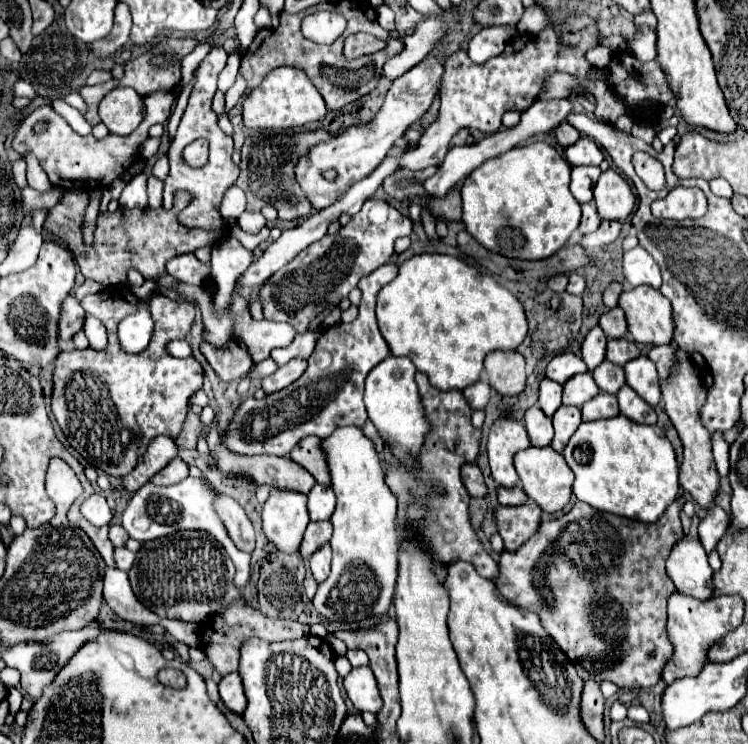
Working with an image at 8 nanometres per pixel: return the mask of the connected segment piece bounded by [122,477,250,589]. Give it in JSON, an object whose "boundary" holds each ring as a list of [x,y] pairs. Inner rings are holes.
{"boundary":[[[186,477],[184,481],[170,487],[156,487],[152,483],[146,483],[130,499],[122,515],[122,527],[128,531],[132,539],[140,543],[166,537],[178,531],[206,531],[222,543],[222,547],[228,551],[230,559],[234,561],[236,567],[234,583],[242,589],[250,577],[250,555],[236,549],[236,545],[230,541],[230,535],[226,535],[226,527],[222,525],[222,521],[218,521],[218,513],[214,513],[214,489],[208,487],[202,479]]]}

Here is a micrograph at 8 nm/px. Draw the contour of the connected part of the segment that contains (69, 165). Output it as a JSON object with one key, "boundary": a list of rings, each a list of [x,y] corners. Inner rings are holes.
{"boundary":[[[158,91],[158,93],[150,93],[144,97],[146,103],[146,115],[144,121],[138,125],[138,129],[134,133],[130,133],[128,137],[121,137],[109,133],[103,140],[96,141],[92,135],[90,137],[80,137],[62,115],[58,115],[50,103],[40,105],[38,109],[34,109],[18,127],[14,139],[12,139],[12,149],[20,155],[32,153],[38,161],[40,167],[48,173],[50,181],[58,187],[64,189],[102,189],[106,185],[110,185],[114,179],[118,179],[140,155],[140,145],[148,139],[148,129],[156,123],[164,123],[170,115],[170,107],[174,103],[174,91]],[[38,119],[48,119],[48,129],[42,135],[34,135],[34,123]]]}

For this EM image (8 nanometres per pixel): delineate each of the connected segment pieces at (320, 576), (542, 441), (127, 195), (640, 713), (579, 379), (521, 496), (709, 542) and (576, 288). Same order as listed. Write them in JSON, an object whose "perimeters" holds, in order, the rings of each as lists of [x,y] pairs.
{"perimeters":[[[[324,545],[322,549],[318,549],[318,551],[310,557],[310,571],[312,571],[316,583],[326,581],[326,577],[330,575],[330,559],[332,559],[330,545]]],[[[534,405],[534,407],[530,407],[526,411],[524,421],[526,421],[526,431],[530,435],[530,443],[534,447],[546,447],[546,445],[550,445],[550,441],[554,437],[552,419],[546,417],[538,405]]],[[[138,173],[122,191],[120,199],[118,199],[120,207],[140,207],[144,209],[148,205],[148,197],[146,197],[146,173]]],[[[630,705],[628,707],[628,719],[636,723],[648,723],[648,711],[642,705]]],[[[592,373],[574,375],[568,383],[564,383],[562,403],[564,403],[564,405],[582,407],[586,401],[590,401],[592,397],[596,397],[598,393],[600,393],[600,389],[598,389],[598,385],[594,383]]],[[[500,487],[498,489],[498,501],[500,501],[500,505],[518,507],[518,505],[524,505],[528,501],[528,497],[526,497],[526,493],[524,493],[522,487],[514,487],[514,489]]],[[[716,505],[710,507],[706,511],[706,515],[702,517],[702,521],[698,525],[698,537],[700,537],[700,541],[708,553],[716,547],[718,539],[728,531],[728,523],[730,523],[728,513]]],[[[570,273],[570,283],[568,283],[568,289],[566,291],[572,293],[572,295],[582,295],[584,287],[586,287],[584,277],[578,275],[578,273]]]]}

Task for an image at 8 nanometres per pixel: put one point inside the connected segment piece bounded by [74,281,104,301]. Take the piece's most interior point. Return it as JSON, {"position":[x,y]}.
{"position":[87,287]}

